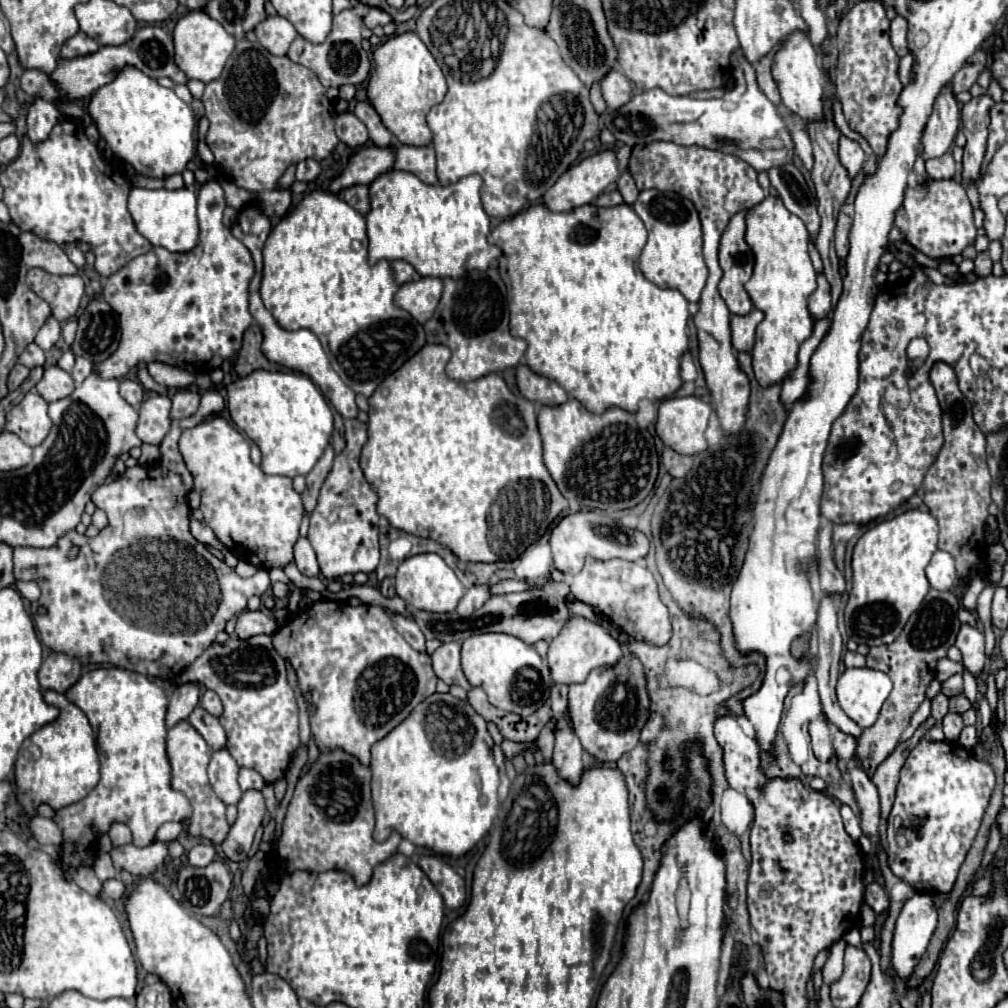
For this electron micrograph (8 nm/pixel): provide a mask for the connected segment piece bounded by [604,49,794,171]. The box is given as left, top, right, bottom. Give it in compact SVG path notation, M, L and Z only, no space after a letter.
M736 49L732 53L732 71L736 79L736 87L732 91L726 91L720 99L708 99L698 101L690 97L672 97L664 93L662 89L650 89L634 95L626 105L622 105L616 111L608 111L604 115L604 127L622 143L636 147L636 145L648 145L652 141L672 141L678 145L700 145L708 149L716 149L722 153L730 153L752 165L756 171L768 171L770 167L782 167L794 159L794 141L790 137L790 131L782 117L778 115L778 109L766 99L766 95L760 91L756 83L754 65L744 57L742 49Z

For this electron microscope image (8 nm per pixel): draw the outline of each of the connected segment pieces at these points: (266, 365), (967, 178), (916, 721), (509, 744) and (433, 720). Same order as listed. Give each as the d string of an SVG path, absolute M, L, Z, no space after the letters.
M252 323L244 333L244 341L242 341L242 347L236 357L234 369L236 369L238 377L246 377L248 373L252 373L256 369L266 369L266 371L280 371L282 369L278 363L272 363L262 355L260 343L262 343L262 331L256 323Z
M990 95L972 97L962 107L962 133L966 135L962 157L962 181L976 183L980 177L980 165L988 139L988 111L994 105Z
M926 699L920 707L918 707L918 711L912 715L912 721L910 721L910 725L908 725L908 729L904 731L904 737L902 737L902 741L906 741L908 737L912 737L912 733L916 731L916 727L926 719L930 715L930 699Z
M504 741L502 743L502 751L504 751L504 755L508 759L512 759L516 753L524 753L528 747L536 749L536 743L530 743L530 745L526 745L526 743L514 743L514 741Z
M432 693L430 697L426 697L422 703L418 703L412 713L400 723L396 725L386 737L382 737L380 741L376 741L372 745L372 761L370 761L370 769L372 769L372 803L374 803L374 811L376 811L376 829L374 829L374 837L376 841L386 841L388 835L394 831L398 831L402 837L410 839L414 845L422 845L432 849L434 853L440 855L450 855L450 857L460 857L466 851L470 851L492 827L496 815L498 815L498 785L500 785L500 777L498 777L498 767L494 765L494 753L492 753L492 737L488 733L486 721L484 717L480 717L472 705L468 701L456 699L450 693Z

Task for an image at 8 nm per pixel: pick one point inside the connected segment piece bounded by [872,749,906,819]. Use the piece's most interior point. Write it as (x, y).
(886, 777)

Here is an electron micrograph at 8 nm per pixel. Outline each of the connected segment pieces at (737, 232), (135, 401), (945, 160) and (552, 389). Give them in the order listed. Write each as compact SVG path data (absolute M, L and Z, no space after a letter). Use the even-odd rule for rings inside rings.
M736 213L720 241L720 267L724 277L718 287L732 315L744 315L752 311L752 301L744 289L744 283L752 277L754 255L744 241L744 231L744 213Z
M122 379L120 381L120 395L134 407L138 407L144 399L144 387L138 381L130 381L130 379Z
M944 153L942 157L936 157L936 159L928 159L926 161L926 171L928 175L938 181L938 179L952 179L954 171L956 171L956 163L952 159L952 153Z
M528 365L516 367L516 383L522 397L530 401L538 401L542 405L562 405L568 401L568 393L556 381L534 373Z

